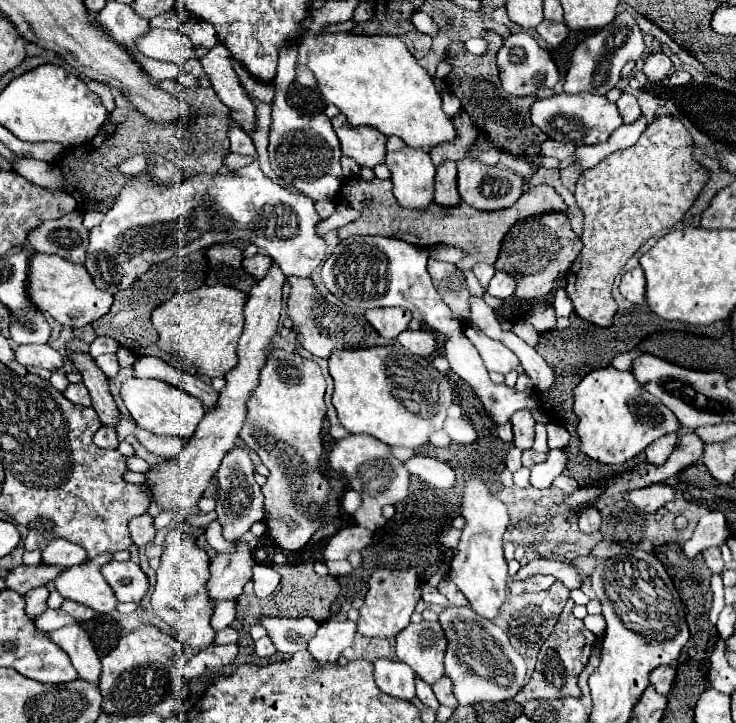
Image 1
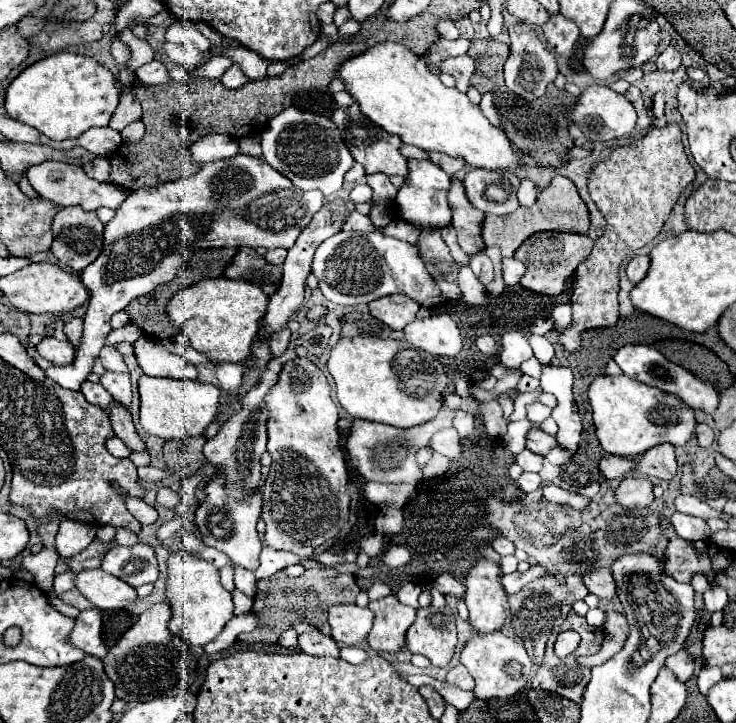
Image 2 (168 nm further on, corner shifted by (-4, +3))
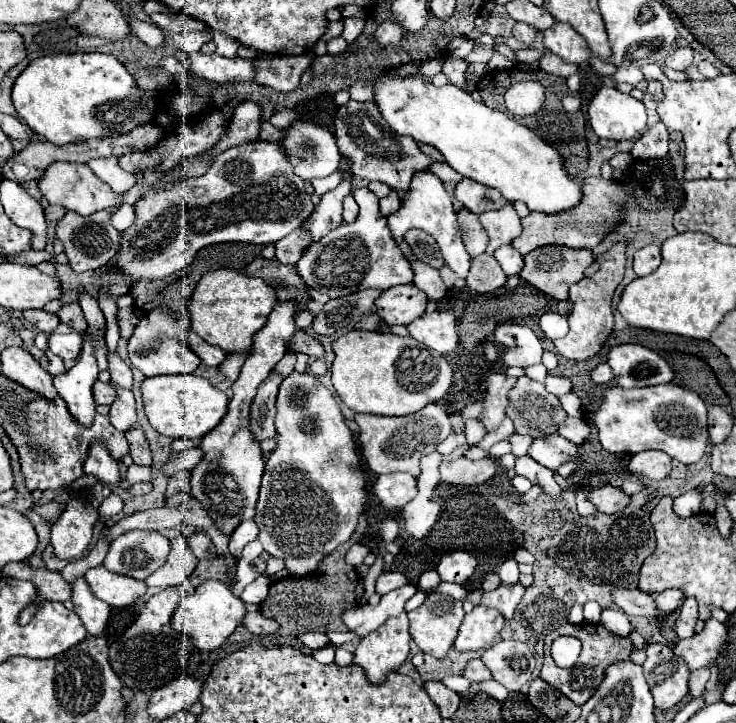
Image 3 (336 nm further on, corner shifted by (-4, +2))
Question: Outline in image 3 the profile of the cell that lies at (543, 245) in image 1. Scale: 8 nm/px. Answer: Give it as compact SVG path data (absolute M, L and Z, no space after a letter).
M543 245L541 249L533 249L525 257L525 267L519 273L525 281L529 281L533 287L543 291L545 295L561 301L567 299L569 287L585 277L585 269L595 261L593 251L589 249L567 249L563 245Z

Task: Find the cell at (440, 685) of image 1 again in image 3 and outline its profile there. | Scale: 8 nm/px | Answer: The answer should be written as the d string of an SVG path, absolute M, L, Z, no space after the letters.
M471 659L461 675L469 681L487 681L487 679L491 679L491 673L485 669L481 659Z

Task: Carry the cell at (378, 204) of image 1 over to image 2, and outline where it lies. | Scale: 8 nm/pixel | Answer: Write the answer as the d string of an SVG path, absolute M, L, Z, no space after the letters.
M555 176L549 186L541 190L537 202L531 208L519 206L515 212L505 216L487 214L483 222L483 240L487 246L499 246L503 256L513 256L515 250L537 232L573 232L587 234L589 232L589 208L581 200L579 190L573 180L565 176Z

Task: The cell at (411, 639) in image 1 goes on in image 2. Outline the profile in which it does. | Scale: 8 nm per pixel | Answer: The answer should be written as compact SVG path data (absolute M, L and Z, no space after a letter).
M433 606L419 608L417 618L407 630L407 648L413 654L423 654L431 664L449 666L457 646L455 614L449 606L435 610Z

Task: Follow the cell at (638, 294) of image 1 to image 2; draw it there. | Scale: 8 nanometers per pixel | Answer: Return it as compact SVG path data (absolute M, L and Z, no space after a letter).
M635 256L631 258L631 262L627 264L627 278L633 282L633 284L639 284L647 272L649 272L649 256Z

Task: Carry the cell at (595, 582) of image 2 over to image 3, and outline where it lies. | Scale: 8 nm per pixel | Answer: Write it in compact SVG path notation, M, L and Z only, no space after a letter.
M613 589L611 597L613 597L613 603L627 615L653 617L657 613L653 599L639 589Z

